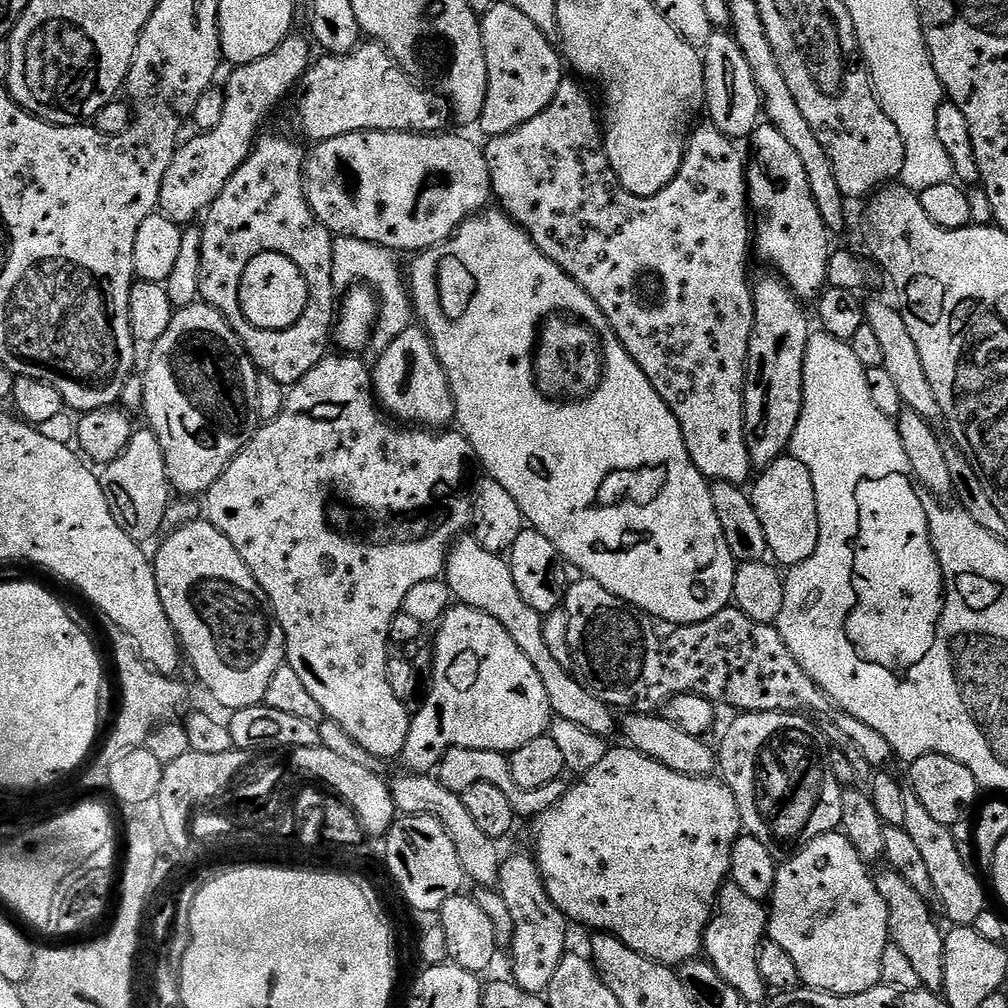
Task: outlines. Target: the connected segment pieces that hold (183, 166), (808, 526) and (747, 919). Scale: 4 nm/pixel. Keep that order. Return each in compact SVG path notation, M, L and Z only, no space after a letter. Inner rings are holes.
M289 34L273 52L266 54L266 58L237 64L231 69L232 77L229 78L228 85L224 88L224 109L221 110L220 117L216 120L216 128L210 129L209 132L208 129L201 131L200 135L194 138L194 142L180 144L176 149L174 158L170 162L170 170L166 170L166 174L162 178L162 190L158 205L159 215L170 218L181 226L192 226L212 207L218 194L222 194L226 182L230 182L232 175L244 165L246 158L251 154L261 135L260 127L267 122L268 115L283 102L284 95L295 84L297 87L303 81L305 74L314 63L313 41L307 35L304 35L305 37L296 35Z
M785 454L759 475L755 477L756 485L755 480L751 485L750 495L766 534L771 559L780 566L806 562L818 546L818 498L814 498L814 478L810 478L810 470L806 470L798 458Z
M728 882L720 889L720 897L712 914L712 921L704 931L704 951L708 963L746 998L749 1006L763 1005L770 989L758 971L758 954L768 934L768 908L750 894L742 891L742 886Z

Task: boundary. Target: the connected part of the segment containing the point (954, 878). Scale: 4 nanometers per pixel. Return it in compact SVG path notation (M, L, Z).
M910 790L905 791L906 798L906 822L904 829L906 834L918 845L918 851L930 869L930 882L935 899L940 899L944 912L948 915L949 925L972 926L975 925L978 914L982 914L989 907L988 896L984 893L984 884L972 873L970 865L964 861L960 853L960 844L949 825L937 822L918 802L918 798Z

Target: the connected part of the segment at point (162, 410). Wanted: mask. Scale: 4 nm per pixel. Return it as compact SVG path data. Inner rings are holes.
M203 302L175 309L166 334L151 345L149 352L152 353L148 356L148 369L142 372L142 416L148 419L147 427L162 446L171 491L180 496L203 497L210 486L218 482L228 463L252 441L252 435L261 427L256 381L258 369L228 325L226 317L217 308Z

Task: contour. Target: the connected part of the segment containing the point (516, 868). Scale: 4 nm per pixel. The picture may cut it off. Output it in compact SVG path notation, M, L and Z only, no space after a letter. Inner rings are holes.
M531 855L503 857L498 891L506 898L510 918L514 918L511 979L523 992L547 993L550 978L554 978L554 970L558 970L560 959L566 955L570 921L550 898L540 868Z

